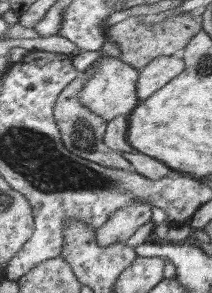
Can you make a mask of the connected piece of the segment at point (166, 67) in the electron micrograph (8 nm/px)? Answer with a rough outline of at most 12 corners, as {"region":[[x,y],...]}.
{"region":[[181,55],[159,56],[139,71],[140,101],[185,67]]}

